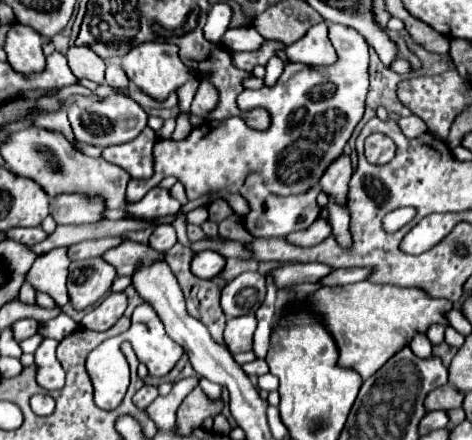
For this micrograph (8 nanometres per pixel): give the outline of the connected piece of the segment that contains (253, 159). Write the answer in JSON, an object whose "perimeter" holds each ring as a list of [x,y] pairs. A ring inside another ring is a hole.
{"perimeter":[[[330,24],[328,37],[336,50],[337,61],[329,67],[311,67],[303,63],[286,62],[282,75],[273,87],[263,89],[245,89],[237,97],[237,107],[243,111],[265,107],[271,113],[271,127],[267,131],[251,131],[245,127],[241,117],[229,117],[225,121],[205,121],[203,125],[195,127],[191,135],[183,141],[159,139],[153,147],[153,177],[151,179],[131,179],[127,185],[127,201],[137,203],[143,195],[159,185],[159,181],[167,175],[175,175],[187,189],[189,199],[197,199],[209,193],[225,195],[225,193],[239,193],[247,173],[257,171],[263,175],[265,185],[277,195],[293,195],[303,193],[309,187],[319,183],[319,177],[329,167],[335,157],[343,153],[345,143],[349,141],[353,129],[363,117],[365,111],[365,97],[369,89],[369,45],[365,39],[353,28],[341,24]]]}

